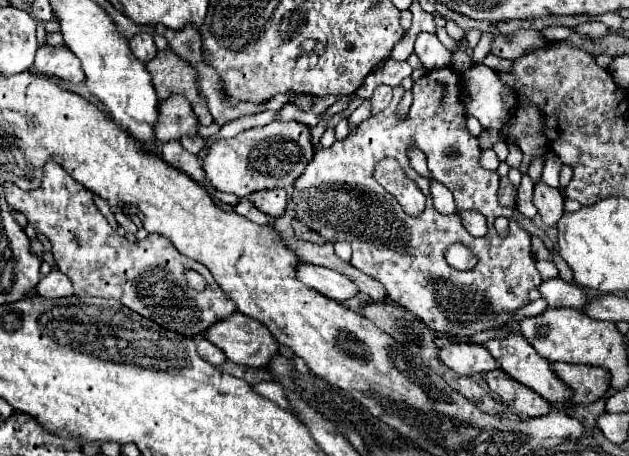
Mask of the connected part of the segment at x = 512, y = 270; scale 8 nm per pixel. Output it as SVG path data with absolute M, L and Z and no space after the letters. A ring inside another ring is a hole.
M451 66L429 70L423 78L419 78L413 84L411 88L413 104L409 106L407 116L399 118L397 110L403 100L403 94L405 94L405 88L397 86L393 90L393 100L385 110L363 120L353 132L349 132L345 140L337 140L333 146L321 148L315 154L315 158L311 160L311 164L307 164L303 176L299 176L291 192L291 202L295 204L295 218L301 220L313 232L317 232L323 238L323 242L331 242L331 244L349 242L353 248L351 264L359 268L363 274L379 280L385 286L387 296L393 302L397 302L399 306L419 316L433 332L445 334L445 336L471 336L487 328L501 328L505 322L509 322L511 314L517 308L529 302L529 296L527 296L529 290L541 284L541 274L537 272L535 258L531 254L533 236L519 224L509 224L511 232L507 238L501 238L493 228L493 222L497 216L505 216L513 220L515 208L499 204L497 200L499 174L493 170L485 170L479 164L481 148L479 148L477 136L473 136L465 126L465 112L461 104L463 102L461 74L453 70ZM409 146L417 146L427 156L427 166L429 166L431 176L451 190L455 198L455 208L457 208L453 214L443 216L433 208L433 200L429 194L429 180L419 176L409 164L409 154L407 154ZM449 150L453 150L455 154L449 156ZM383 158L395 158L399 166L403 168L403 172L407 174L407 178L411 178L419 186L419 190L425 194L427 206L423 214L415 218L405 214L403 208L399 208L399 202L395 200L395 196L385 192L383 186L375 180L373 176L375 164L379 164L379 160ZM463 210L477 210L487 218L489 232L483 238L475 238L463 228L461 224ZM451 244L467 246L471 254L477 258L477 266L465 272L451 268L445 260L445 250Z

